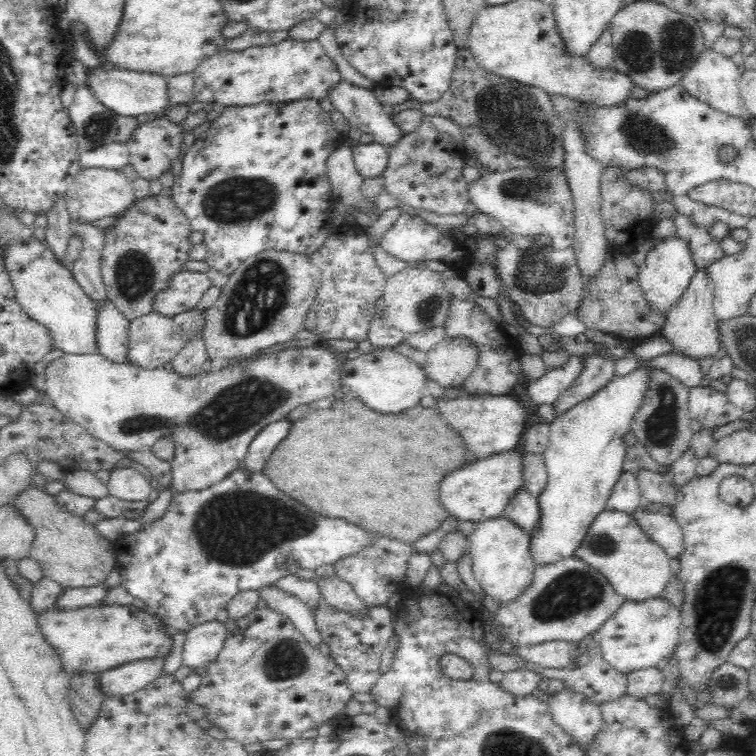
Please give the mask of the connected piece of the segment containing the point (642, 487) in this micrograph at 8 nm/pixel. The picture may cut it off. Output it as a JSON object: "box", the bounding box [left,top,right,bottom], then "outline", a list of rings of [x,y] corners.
{"box":[636,470,678,510],"outline":[[[640,470],[636,475],[641,497],[661,510],[663,506],[676,506],[678,488],[672,485],[670,477],[660,472]]]}

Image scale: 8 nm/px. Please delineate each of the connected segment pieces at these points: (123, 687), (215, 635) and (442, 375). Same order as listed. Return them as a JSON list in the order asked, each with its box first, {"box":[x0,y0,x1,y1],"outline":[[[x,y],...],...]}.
[{"box":[97,658,165,696],"outline":[[[165,658],[132,660],[118,668],[110,668],[97,675],[98,686],[106,696],[124,696],[144,688],[161,675]]]},{"box":[181,620,228,670],"outline":[[[218,620],[194,625],[194,628],[185,632],[181,658],[182,666],[188,666],[193,670],[216,660],[228,634],[226,626]]]},{"box":[423,338,478,388],"outline":[[[446,338],[427,352],[423,371],[446,388],[459,387],[478,362],[476,344],[466,338]]]}]

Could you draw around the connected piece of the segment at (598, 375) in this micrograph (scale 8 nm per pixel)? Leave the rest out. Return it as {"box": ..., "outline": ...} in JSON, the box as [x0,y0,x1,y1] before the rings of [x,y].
{"box":[553,354,615,414],"outline":[[[588,354],[582,356],[584,368],[580,376],[572,382],[572,386],[565,390],[553,404],[555,414],[562,414],[570,410],[575,404],[590,398],[598,389],[604,388],[614,376],[615,361],[603,354]]]}

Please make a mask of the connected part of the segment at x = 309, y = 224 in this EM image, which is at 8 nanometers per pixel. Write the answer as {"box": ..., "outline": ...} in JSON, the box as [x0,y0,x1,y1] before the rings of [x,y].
{"box":[169,99,342,277],"outline":[[[316,99],[296,100],[296,102],[288,102],[288,104],[260,102],[260,104],[254,104],[254,106],[230,106],[224,108],[220,116],[212,121],[210,128],[186,149],[182,158],[180,175],[175,177],[174,184],[169,192],[174,204],[178,205],[178,208],[182,210],[189,220],[191,230],[202,233],[201,242],[207,248],[205,261],[210,267],[216,272],[230,277],[246,259],[268,249],[304,255],[310,255],[316,249],[319,249],[323,245],[322,242],[312,242],[312,236],[328,226],[328,216],[332,205],[338,201],[333,194],[332,185],[327,175],[326,161],[329,154],[336,150],[342,141],[342,135],[331,125],[329,113],[322,109],[320,101]]]}

